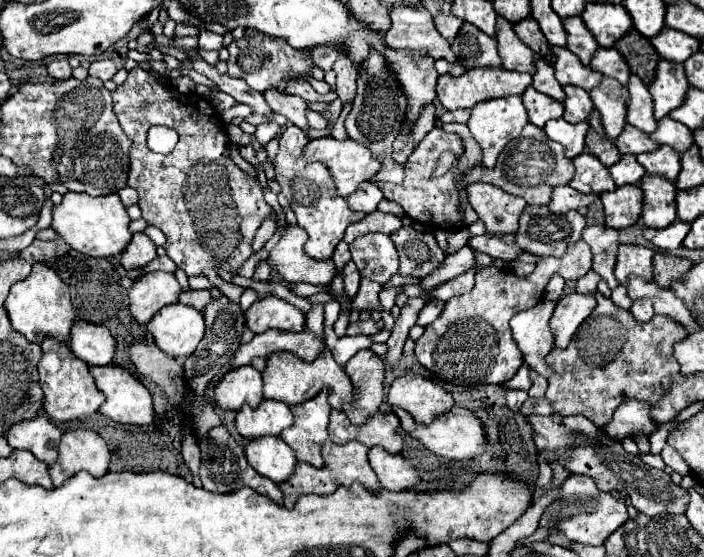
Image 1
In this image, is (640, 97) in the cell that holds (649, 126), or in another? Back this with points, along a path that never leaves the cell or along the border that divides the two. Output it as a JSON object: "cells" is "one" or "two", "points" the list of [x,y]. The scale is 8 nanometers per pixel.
{"cells":"one","points":[[645,111]]}

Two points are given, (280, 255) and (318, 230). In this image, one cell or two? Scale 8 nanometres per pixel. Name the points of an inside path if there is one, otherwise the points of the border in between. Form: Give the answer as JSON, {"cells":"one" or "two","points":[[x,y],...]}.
{"cells":"two","points":[[297,225],[303,228],[309,235],[304,249],[311,258],[315,258],[315,260],[328,260],[332,258]]}

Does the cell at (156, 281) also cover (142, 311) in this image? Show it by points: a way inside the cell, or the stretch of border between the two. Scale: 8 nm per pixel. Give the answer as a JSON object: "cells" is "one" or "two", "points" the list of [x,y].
{"cells":"one","points":[[149,297]]}

